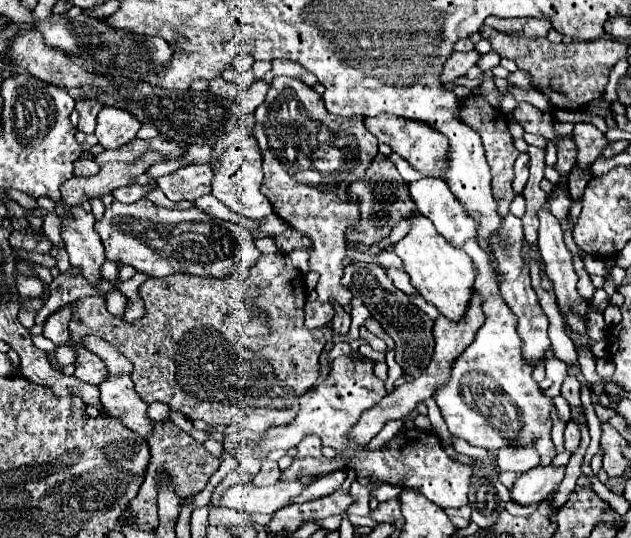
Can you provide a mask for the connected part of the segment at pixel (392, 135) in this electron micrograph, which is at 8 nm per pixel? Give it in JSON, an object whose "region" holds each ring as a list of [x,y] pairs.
{"region":[[[378,114],[374,118],[366,118],[366,128],[384,144],[392,148],[392,152],[400,154],[414,170],[424,174],[426,178],[442,178],[442,170],[446,170],[446,138],[438,134],[438,130],[430,130],[430,126],[422,126],[422,122],[410,122],[410,118],[398,118],[394,114]]]}

